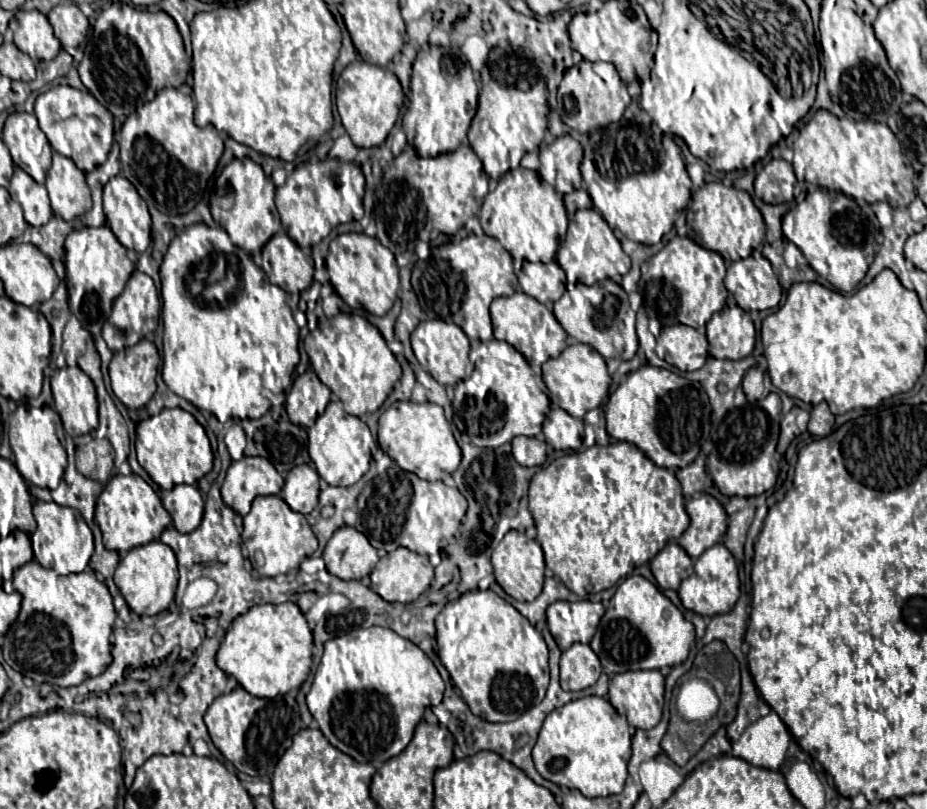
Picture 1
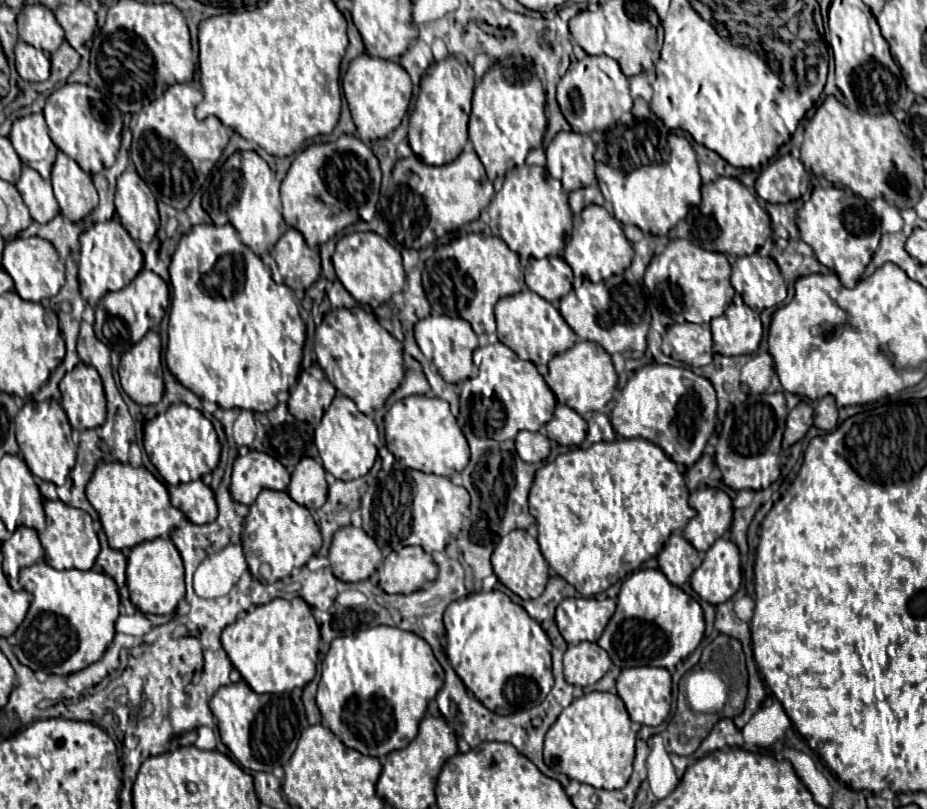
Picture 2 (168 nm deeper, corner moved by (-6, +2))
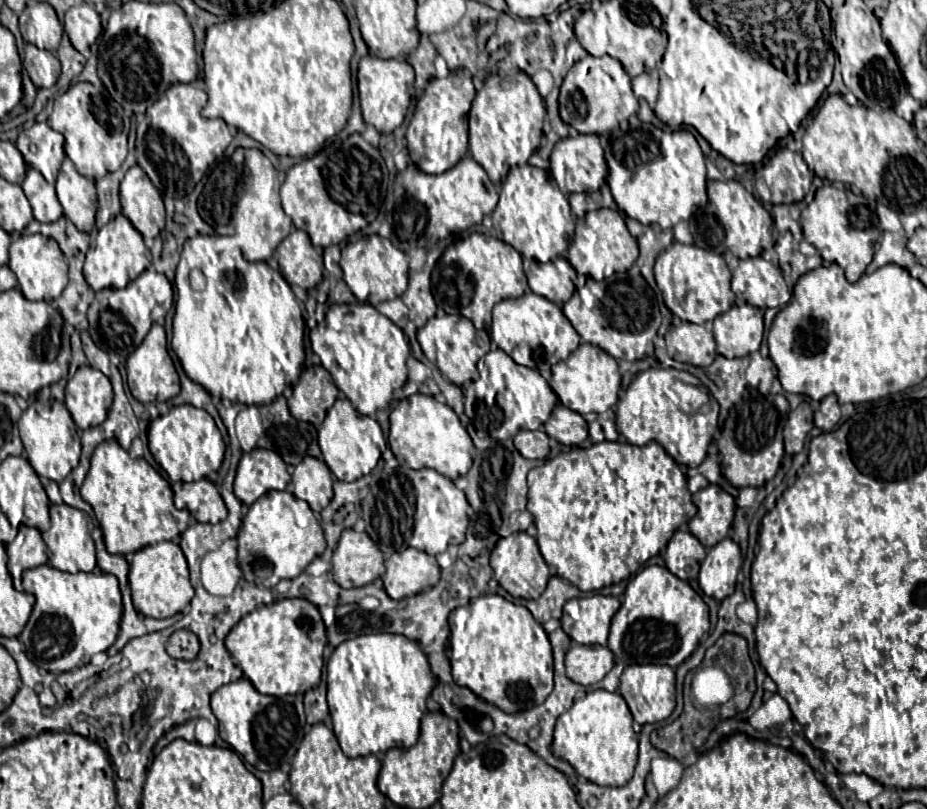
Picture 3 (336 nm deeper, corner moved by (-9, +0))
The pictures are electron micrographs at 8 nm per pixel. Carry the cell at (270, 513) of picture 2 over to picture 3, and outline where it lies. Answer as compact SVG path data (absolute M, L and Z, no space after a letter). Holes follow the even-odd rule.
M267 491L245 515L237 533L237 559L243 577L261 587L273 587L281 579L295 579L315 557L325 551L325 537L311 507L289 491Z

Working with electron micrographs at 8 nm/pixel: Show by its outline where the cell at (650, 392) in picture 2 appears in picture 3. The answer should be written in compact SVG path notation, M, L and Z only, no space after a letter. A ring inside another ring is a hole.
M647 369L637 375L637 379L624 391L618 400L615 409L615 423L618 432L631 443L631 445L645 445L649 441L659 443L677 463L697 467L707 455L707 447L713 439L713 433L717 429L717 415L719 405L709 395L709 389L691 373L677 371L677 369Z

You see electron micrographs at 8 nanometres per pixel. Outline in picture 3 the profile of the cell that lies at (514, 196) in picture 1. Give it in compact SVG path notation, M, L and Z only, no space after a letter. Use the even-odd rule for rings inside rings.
M533 165L513 167L509 171L499 193L499 203L491 216L498 239L515 247L525 259L537 259L541 263L563 255L569 249L575 231L575 215L571 213L567 197L545 169Z

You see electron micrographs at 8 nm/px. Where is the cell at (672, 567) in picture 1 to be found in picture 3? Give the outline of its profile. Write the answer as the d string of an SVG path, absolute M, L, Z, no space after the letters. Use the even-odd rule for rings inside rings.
M677 531L667 545L667 569L683 581L693 581L705 559L705 547L689 531Z

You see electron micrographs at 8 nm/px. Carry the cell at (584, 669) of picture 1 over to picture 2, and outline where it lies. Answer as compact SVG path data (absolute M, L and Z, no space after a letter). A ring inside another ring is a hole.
M578 643L564 653L564 677L572 685L594 685L610 669L612 661L598 643Z

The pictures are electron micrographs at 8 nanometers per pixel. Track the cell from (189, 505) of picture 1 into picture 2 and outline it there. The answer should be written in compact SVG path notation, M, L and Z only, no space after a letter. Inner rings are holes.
M202 481L180 483L174 489L168 487L168 493L170 493L172 505L178 507L196 525L210 523L218 515L214 493Z

